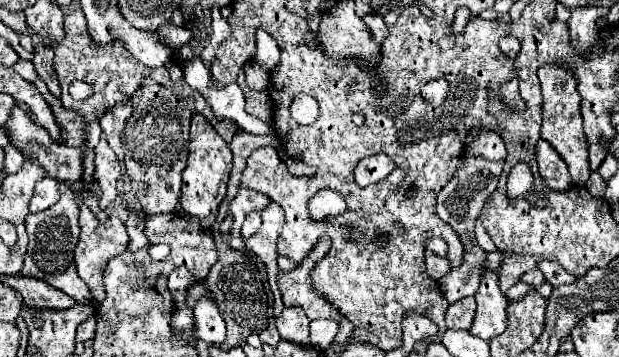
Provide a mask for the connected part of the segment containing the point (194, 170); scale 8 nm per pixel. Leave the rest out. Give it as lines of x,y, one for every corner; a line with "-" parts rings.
202,114
192,116
192,128
190,128
190,146
188,146
188,162
182,172
182,198
180,206
188,214
196,216
200,220
200,226
206,234
210,234
210,228
216,220
218,206
226,196
226,184
232,170
232,152
228,144
222,140
222,136
210,126
210,122

